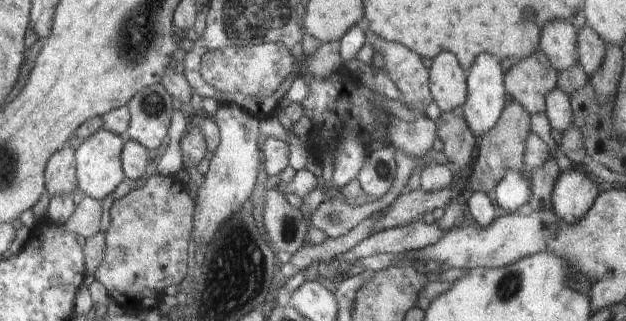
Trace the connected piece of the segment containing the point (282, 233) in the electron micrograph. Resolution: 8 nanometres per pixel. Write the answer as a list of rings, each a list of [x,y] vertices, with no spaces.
[[[266,189],[263,219],[267,237],[277,251],[294,254],[308,242],[308,215],[289,204],[280,190]]]

